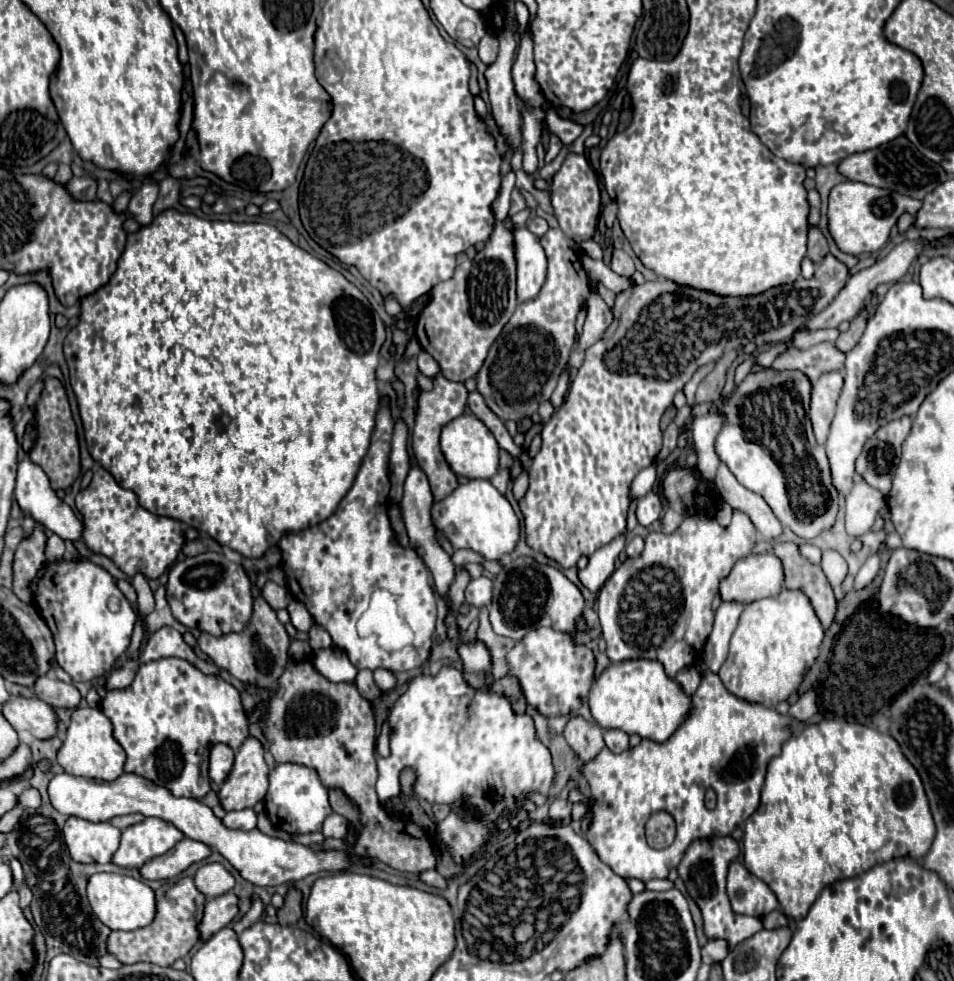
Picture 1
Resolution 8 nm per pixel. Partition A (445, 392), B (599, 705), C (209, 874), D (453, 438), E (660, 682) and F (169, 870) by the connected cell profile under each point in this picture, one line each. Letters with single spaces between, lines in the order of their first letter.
A
B E
C
D
F

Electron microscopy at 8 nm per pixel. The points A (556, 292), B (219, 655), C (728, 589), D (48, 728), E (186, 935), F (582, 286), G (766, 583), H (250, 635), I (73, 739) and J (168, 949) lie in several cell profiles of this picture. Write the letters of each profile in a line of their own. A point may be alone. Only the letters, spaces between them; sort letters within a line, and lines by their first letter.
A F
B H
C G
D
E J
I

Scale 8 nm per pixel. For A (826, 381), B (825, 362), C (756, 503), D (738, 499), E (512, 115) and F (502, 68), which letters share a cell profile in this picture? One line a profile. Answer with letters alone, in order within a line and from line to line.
A
B
C D
E F

